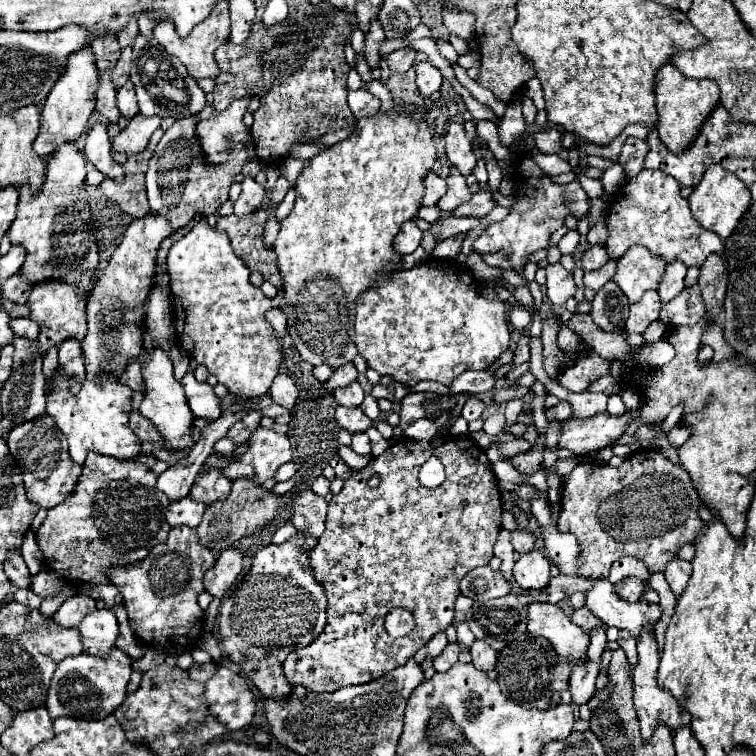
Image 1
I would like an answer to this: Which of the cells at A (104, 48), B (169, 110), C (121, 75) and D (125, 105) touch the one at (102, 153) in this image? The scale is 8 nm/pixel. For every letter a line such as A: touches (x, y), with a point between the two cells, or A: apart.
A: apart
B: apart
C: apart
D: apart

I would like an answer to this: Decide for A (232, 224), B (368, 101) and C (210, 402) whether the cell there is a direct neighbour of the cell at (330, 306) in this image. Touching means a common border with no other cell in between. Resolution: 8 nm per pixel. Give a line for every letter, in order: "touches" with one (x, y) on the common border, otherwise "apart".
A: touches (277, 265)
B: touches (369, 115)
C: apart

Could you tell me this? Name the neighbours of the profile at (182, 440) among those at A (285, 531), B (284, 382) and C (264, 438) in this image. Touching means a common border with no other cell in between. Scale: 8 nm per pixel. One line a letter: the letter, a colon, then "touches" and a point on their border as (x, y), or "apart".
A: apart
B: apart
C: apart

